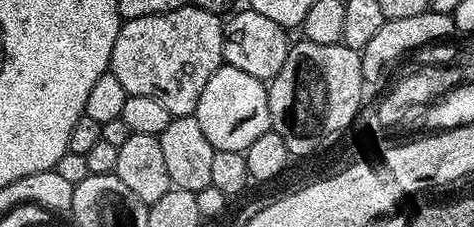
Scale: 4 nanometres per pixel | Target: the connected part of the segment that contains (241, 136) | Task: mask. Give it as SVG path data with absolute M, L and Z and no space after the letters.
M225 65L208 77L208 85L204 85L204 93L200 93L196 118L200 129L204 129L204 137L208 137L215 151L232 149L245 153L260 133L271 130L266 88L263 80Z

